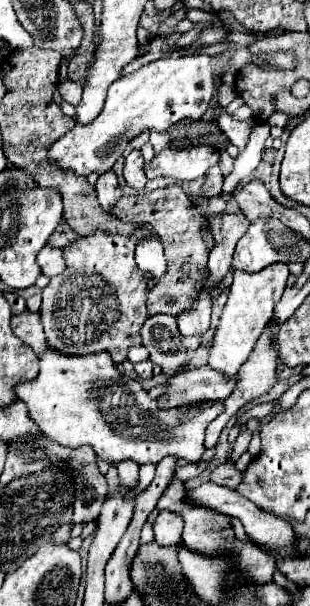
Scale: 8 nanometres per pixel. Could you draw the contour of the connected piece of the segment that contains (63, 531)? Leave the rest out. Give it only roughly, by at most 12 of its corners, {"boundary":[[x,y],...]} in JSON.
{"boundary":[[63,524],[53,532],[51,542],[63,544],[71,536],[73,524]]}

